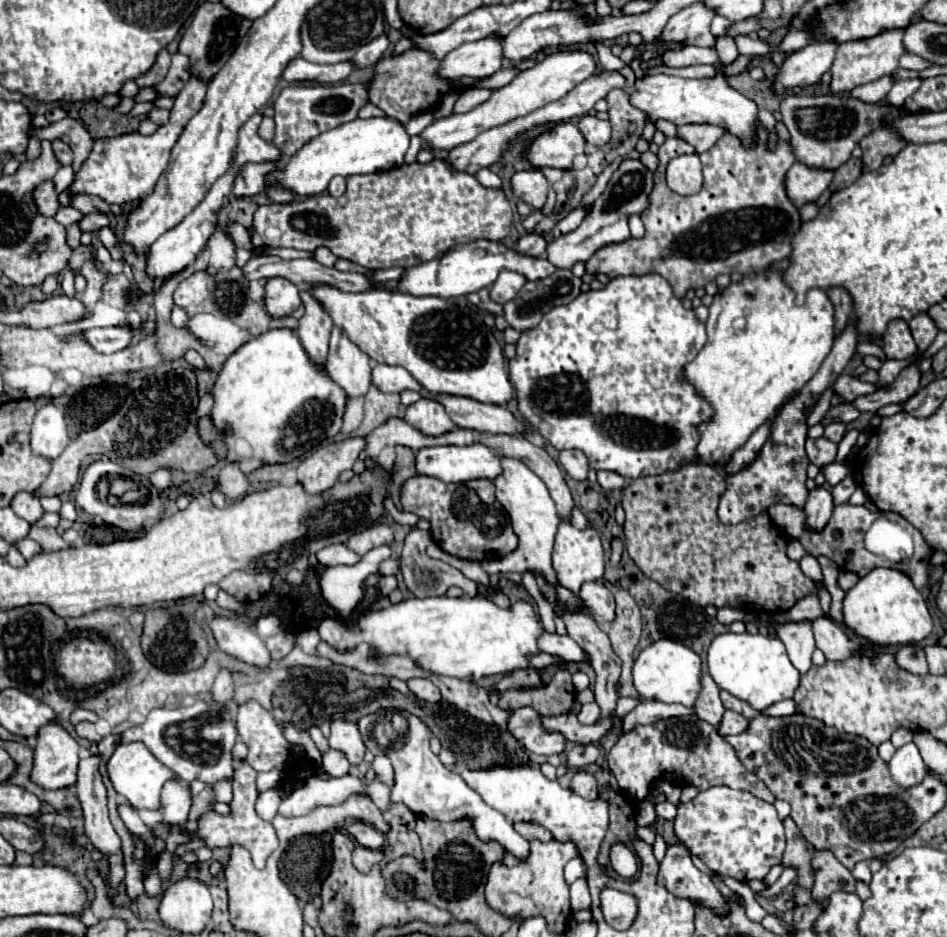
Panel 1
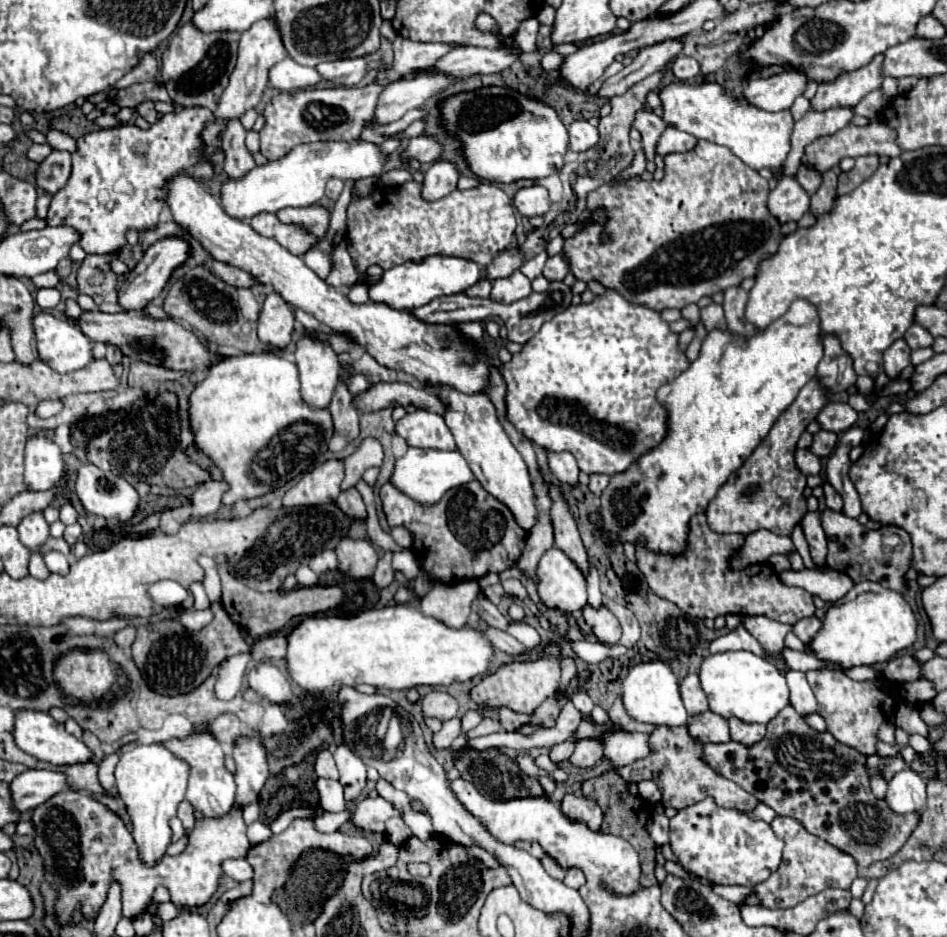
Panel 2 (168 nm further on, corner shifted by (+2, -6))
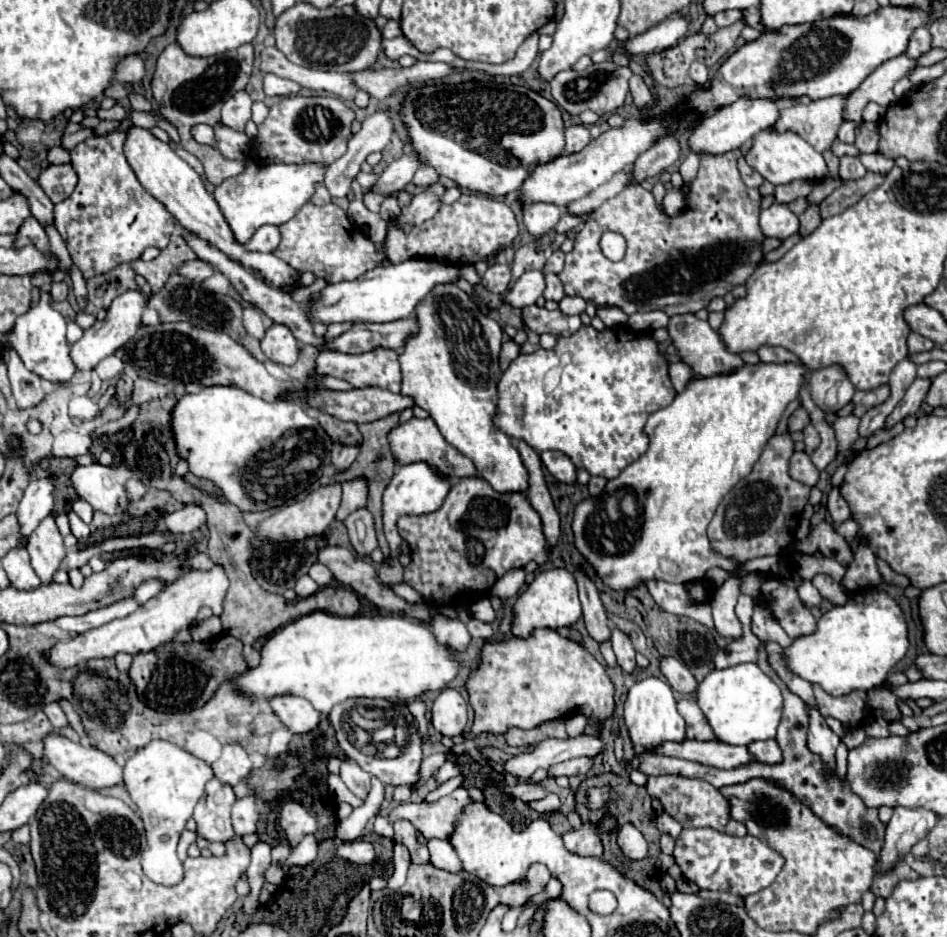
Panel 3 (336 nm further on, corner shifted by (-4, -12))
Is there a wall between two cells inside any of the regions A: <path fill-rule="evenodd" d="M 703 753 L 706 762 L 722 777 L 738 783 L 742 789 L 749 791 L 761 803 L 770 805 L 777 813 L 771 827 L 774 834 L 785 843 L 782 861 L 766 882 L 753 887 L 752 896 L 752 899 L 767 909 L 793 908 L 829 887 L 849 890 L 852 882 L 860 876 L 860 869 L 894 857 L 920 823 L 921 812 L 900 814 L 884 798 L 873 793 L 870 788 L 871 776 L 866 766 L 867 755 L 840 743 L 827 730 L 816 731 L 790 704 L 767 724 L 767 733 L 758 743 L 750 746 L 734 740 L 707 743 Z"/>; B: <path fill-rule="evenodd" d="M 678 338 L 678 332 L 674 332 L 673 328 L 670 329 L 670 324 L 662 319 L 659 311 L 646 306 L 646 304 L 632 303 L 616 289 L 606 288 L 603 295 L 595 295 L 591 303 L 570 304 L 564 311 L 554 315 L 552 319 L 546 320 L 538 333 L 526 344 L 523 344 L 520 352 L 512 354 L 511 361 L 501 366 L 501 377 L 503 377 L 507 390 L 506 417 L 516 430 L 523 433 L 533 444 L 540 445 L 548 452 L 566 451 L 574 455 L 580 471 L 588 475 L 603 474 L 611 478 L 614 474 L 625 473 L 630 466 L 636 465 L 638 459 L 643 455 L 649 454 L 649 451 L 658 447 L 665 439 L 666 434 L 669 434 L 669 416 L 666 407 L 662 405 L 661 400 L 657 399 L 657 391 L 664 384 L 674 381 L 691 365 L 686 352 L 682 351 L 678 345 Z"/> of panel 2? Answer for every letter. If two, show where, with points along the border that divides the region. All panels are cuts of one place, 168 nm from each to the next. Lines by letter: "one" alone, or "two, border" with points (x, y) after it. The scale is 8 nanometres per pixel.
A: two, border (777, 816), (795, 818), (809, 832), (849, 854), (859, 869)
B: one

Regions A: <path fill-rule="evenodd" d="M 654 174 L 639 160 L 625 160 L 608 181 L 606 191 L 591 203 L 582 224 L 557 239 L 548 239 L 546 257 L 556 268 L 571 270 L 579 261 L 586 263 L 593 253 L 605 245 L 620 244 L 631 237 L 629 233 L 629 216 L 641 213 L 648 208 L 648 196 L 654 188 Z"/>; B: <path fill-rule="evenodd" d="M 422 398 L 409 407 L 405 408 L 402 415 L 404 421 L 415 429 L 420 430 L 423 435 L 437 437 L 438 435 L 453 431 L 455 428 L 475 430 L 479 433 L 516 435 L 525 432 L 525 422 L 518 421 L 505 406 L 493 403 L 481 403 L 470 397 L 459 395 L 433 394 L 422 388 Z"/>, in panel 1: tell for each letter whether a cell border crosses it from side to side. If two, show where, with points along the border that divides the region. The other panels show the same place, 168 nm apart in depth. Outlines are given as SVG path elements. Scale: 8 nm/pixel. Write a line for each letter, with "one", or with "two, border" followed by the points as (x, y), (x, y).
A: one
B: two, border (422, 398), (427, 397), (437, 400), (457, 427)

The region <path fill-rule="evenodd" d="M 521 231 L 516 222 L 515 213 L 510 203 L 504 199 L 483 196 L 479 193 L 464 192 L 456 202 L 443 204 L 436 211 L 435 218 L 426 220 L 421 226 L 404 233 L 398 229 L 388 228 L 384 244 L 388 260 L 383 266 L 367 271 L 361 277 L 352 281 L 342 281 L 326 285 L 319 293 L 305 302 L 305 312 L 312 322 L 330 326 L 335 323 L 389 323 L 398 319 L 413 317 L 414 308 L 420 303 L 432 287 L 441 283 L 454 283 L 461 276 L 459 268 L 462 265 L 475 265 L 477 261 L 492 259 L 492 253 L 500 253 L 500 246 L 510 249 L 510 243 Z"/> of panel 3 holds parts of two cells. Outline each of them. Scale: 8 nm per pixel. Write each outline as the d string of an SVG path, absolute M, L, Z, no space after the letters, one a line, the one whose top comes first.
M464 192L456 202L443 204L436 211L435 218L426 220L421 226L404 233L398 229L388 228L384 244L388 260L392 264L408 259L436 259L447 265L475 265L477 261L492 259L492 253L500 253L500 246L510 249L510 243L521 231L516 222L515 213L510 203L504 199L483 196L479 193Z
M408 259L401 263L387 262L367 271L352 281L326 285L319 293L305 302L305 312L312 322L330 326L335 323L389 323L413 317L414 308L432 287L441 283L454 283L461 276L458 266L451 266L436 259Z

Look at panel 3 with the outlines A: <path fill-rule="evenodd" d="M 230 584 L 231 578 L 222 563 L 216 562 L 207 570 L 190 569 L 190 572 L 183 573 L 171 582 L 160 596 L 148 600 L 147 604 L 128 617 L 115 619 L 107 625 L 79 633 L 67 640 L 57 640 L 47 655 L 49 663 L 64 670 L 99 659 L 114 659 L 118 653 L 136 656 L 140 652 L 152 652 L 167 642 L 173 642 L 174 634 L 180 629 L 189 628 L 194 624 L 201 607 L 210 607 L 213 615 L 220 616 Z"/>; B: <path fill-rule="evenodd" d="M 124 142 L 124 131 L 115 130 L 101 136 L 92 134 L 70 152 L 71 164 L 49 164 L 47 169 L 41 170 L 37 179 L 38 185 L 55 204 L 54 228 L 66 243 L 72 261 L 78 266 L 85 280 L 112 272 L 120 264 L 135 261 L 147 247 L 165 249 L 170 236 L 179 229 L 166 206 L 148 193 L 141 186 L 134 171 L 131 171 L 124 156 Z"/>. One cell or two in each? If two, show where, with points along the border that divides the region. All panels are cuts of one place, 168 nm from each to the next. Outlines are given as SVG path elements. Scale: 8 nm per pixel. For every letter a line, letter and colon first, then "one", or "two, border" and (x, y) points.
A: one
B: two, border (71, 163), (77, 176), (76, 184), (73, 191), (65, 199), (55, 204)

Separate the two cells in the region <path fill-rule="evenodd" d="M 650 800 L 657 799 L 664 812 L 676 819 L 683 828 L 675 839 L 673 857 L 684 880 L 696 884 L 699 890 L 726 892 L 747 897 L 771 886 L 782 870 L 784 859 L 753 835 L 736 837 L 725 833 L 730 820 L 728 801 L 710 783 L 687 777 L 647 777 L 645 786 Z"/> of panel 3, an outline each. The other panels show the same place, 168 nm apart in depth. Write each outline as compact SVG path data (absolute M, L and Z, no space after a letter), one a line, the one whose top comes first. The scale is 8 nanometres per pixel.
M668 775L647 777L645 789L650 800L660 801L664 812L676 819L683 829L709 827L716 832L725 832L726 824L731 821L728 801L718 788L704 780Z
M709 827L682 829L675 839L673 857L680 867L681 878L696 884L699 890L726 892L741 898L771 886L784 863L782 856L769 849L758 837L747 834L736 837Z

